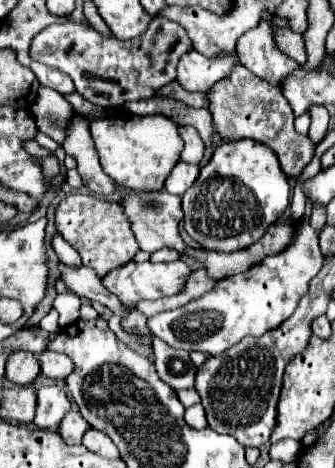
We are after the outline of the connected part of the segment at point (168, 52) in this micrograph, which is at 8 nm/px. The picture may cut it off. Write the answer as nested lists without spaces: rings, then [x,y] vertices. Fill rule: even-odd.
[[[155,16],[149,28],[133,40],[105,38],[85,22],[63,22],[41,30],[31,42],[33,60],[69,74],[75,82],[75,90],[85,100],[103,108],[155,96],[159,88],[175,80],[179,58],[189,50],[193,50],[193,44],[185,28],[161,16]]]

